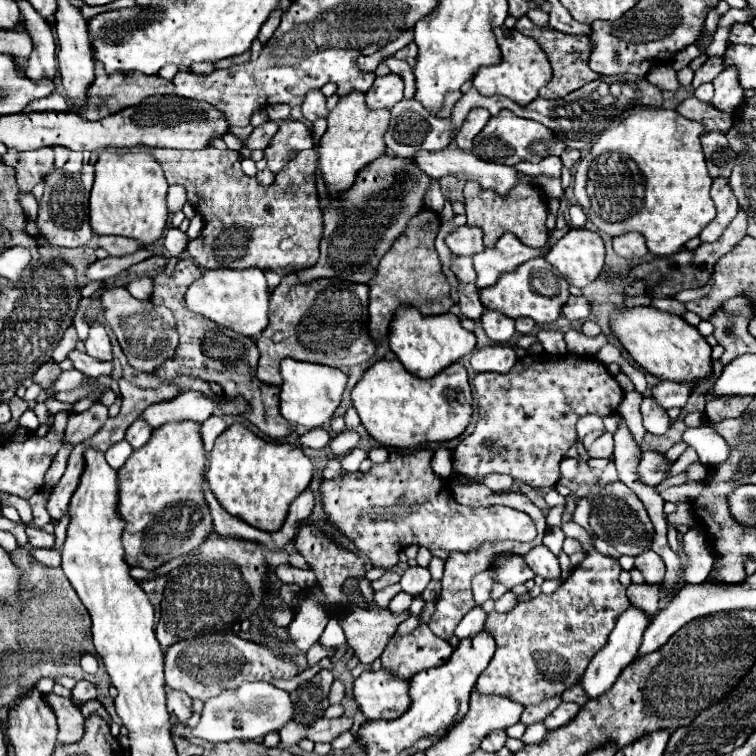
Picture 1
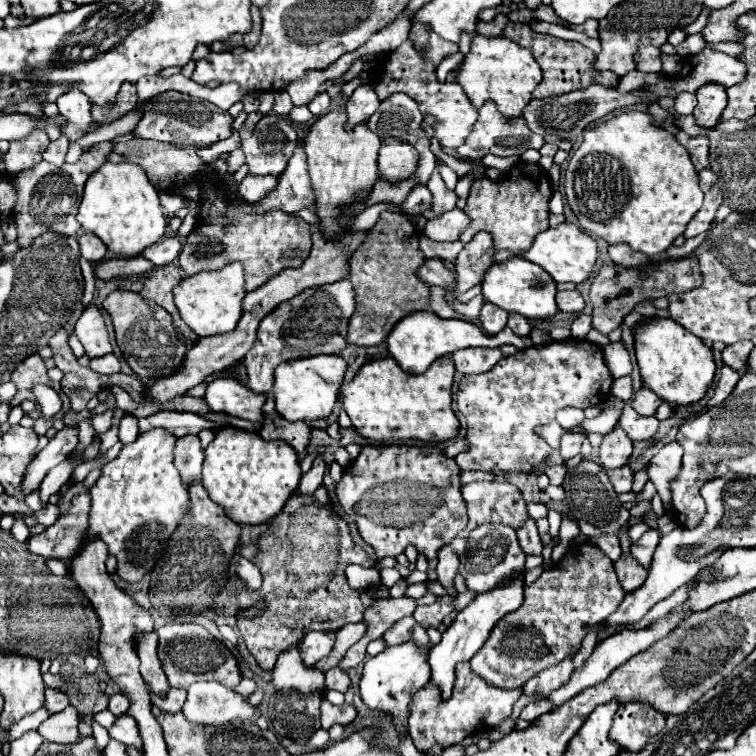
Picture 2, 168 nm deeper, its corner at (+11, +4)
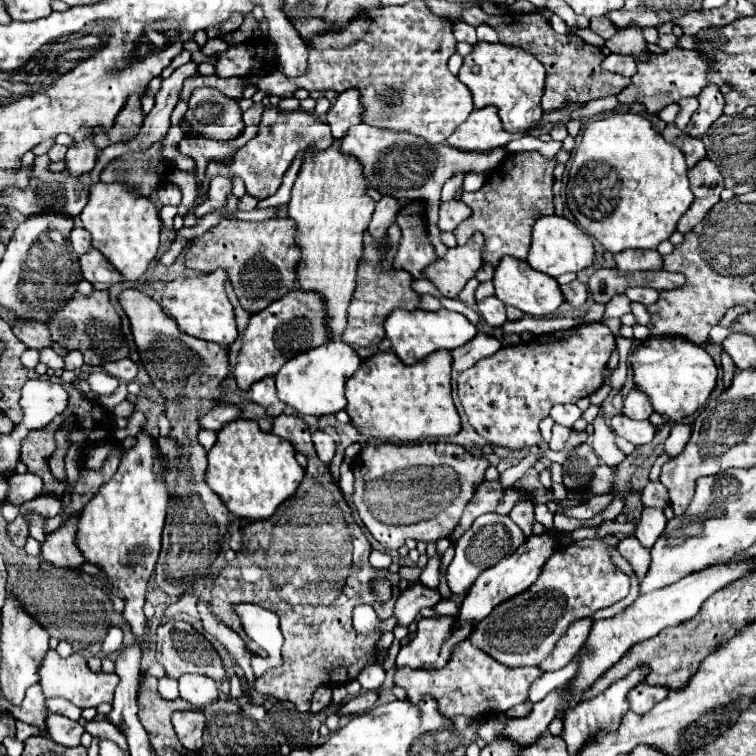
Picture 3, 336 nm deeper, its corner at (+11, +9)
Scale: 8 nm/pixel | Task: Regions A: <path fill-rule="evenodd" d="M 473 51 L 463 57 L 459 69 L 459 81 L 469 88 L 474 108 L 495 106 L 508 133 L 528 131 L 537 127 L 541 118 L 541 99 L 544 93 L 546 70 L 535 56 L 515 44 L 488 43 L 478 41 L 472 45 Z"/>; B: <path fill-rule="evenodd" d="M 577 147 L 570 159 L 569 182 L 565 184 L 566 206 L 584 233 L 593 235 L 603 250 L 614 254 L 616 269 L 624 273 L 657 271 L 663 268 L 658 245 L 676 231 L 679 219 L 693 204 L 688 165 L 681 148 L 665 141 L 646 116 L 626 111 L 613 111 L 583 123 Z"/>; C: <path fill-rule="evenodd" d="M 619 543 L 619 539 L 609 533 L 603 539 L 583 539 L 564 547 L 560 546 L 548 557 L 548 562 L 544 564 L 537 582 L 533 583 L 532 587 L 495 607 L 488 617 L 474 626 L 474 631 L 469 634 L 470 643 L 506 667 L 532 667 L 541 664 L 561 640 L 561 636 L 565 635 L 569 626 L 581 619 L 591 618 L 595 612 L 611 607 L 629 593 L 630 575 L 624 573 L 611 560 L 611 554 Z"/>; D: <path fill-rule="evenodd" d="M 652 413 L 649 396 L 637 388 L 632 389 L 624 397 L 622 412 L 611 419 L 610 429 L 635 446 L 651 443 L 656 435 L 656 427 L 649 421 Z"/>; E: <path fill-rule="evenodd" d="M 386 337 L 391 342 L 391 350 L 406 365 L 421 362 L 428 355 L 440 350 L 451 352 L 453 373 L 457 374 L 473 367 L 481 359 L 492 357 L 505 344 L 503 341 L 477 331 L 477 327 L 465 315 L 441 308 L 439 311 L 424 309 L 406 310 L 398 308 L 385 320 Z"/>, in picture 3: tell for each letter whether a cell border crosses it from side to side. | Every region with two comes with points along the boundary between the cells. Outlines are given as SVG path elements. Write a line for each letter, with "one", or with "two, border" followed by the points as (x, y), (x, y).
A: one
B: two, border (656, 250), (629, 248), (614, 254)
C: one
D: two, border (621, 413), (631, 418), (648, 420)
E: two, border (478, 332), (467, 342), (450, 351)

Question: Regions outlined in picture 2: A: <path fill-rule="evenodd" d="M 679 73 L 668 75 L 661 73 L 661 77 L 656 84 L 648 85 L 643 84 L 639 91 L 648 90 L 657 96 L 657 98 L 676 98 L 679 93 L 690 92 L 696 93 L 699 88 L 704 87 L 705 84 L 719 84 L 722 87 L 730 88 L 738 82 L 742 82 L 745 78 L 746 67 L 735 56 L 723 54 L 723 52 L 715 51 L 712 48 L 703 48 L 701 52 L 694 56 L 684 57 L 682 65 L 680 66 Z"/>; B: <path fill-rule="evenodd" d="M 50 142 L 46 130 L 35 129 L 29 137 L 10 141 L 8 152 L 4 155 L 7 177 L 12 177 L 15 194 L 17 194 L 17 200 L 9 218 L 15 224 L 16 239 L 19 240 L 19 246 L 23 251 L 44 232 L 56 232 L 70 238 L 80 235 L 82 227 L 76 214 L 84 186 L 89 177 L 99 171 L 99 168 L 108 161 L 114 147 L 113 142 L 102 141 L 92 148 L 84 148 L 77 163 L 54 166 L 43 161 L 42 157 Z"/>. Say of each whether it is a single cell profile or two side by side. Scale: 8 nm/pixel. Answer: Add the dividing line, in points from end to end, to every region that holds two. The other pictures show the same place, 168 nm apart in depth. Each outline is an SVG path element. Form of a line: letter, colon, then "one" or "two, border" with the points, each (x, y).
A: one
B: two, border (42, 161), (19, 171), (12, 177)

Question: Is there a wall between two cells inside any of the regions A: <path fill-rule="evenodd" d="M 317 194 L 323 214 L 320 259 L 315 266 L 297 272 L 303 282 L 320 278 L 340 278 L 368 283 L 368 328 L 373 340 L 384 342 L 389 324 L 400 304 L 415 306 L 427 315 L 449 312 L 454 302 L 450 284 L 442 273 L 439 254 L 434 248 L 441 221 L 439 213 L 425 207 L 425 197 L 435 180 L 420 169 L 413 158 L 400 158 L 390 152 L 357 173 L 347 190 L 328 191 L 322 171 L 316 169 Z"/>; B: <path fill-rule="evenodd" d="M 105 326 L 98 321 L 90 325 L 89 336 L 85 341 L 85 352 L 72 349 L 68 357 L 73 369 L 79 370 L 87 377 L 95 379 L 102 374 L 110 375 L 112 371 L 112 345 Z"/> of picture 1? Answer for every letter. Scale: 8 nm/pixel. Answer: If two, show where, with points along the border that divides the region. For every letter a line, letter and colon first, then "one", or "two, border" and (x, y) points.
A: two, border (424, 207), (406, 224), (404, 231), (379, 260), (374, 275), (366, 282)
B: two, border (85, 353), (101, 361), (111, 361)

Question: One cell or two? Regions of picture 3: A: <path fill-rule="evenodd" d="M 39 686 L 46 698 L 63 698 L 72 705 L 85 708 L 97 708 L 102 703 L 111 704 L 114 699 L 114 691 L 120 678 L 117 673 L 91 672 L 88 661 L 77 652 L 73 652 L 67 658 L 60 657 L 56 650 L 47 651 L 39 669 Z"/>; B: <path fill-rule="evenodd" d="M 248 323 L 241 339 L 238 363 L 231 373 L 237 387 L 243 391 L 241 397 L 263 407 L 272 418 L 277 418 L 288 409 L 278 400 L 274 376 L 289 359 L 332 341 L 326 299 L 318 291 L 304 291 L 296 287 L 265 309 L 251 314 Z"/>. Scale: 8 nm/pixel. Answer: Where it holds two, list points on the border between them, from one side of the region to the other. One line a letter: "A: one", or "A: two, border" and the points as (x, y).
A: one
B: two, border (273, 376), (269, 375), (257, 380), (243, 392)

